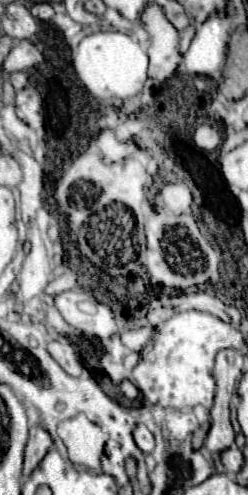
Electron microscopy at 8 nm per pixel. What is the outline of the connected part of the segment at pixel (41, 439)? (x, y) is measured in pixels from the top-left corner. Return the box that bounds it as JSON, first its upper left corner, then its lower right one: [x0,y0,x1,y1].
[22,425,52,479]

